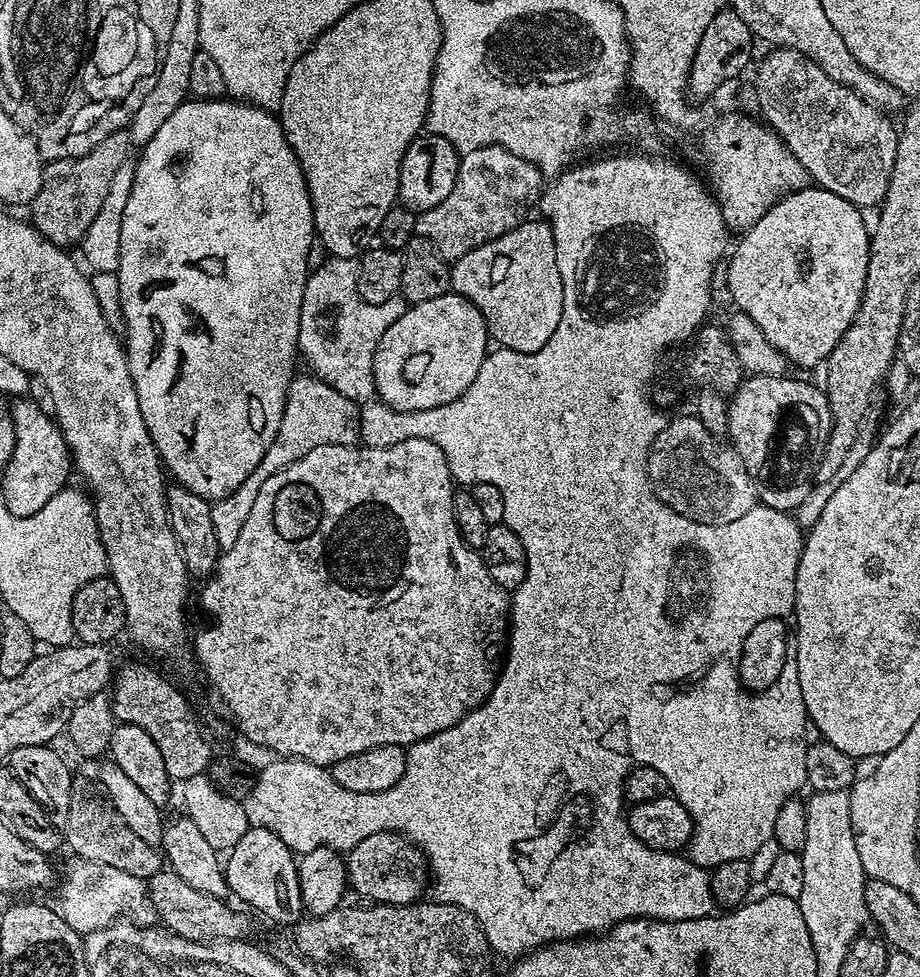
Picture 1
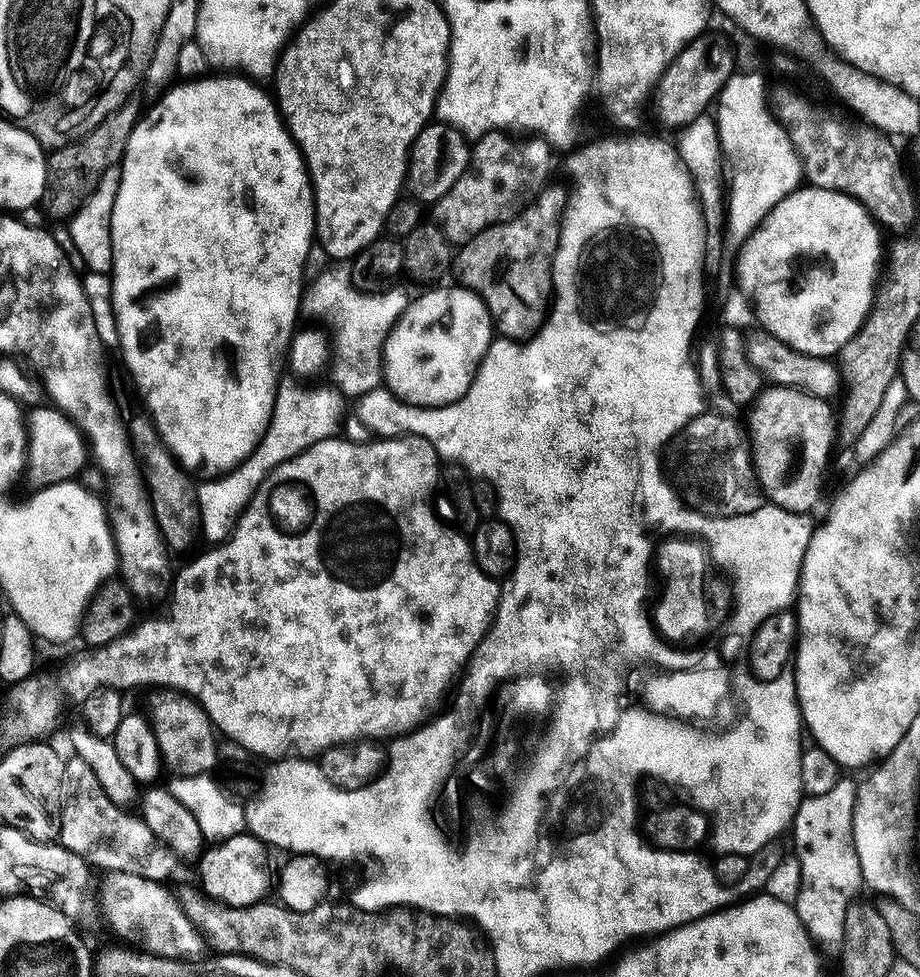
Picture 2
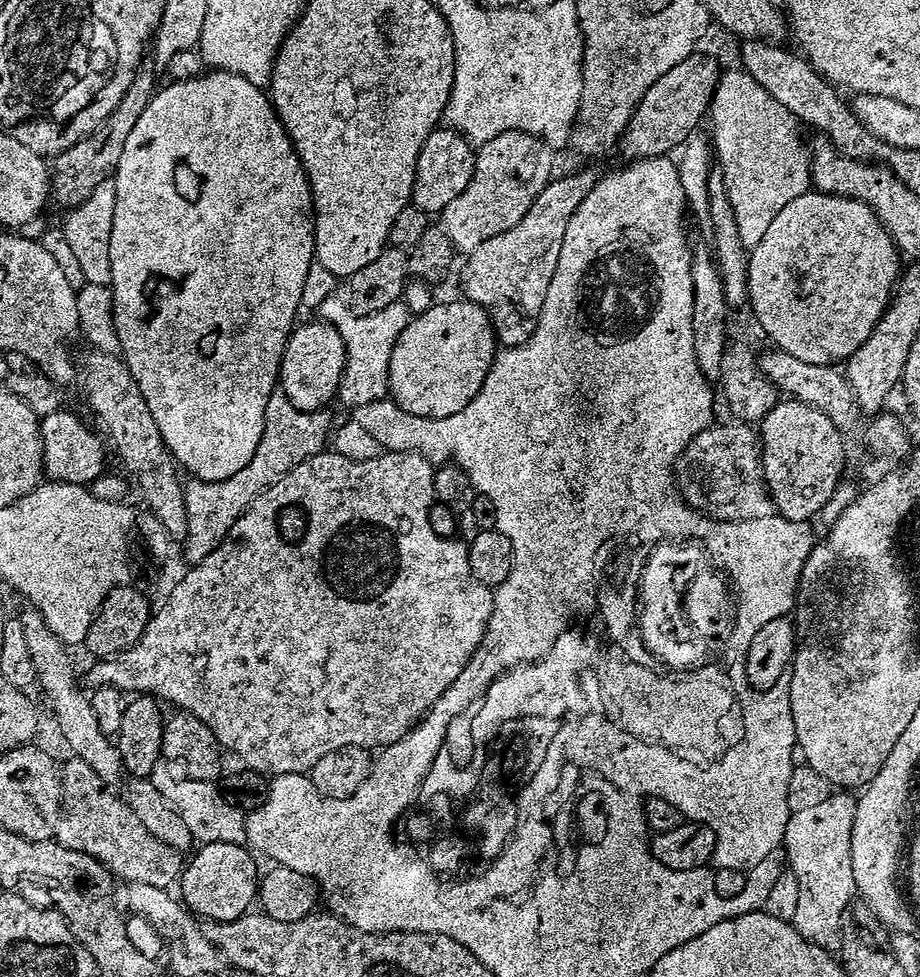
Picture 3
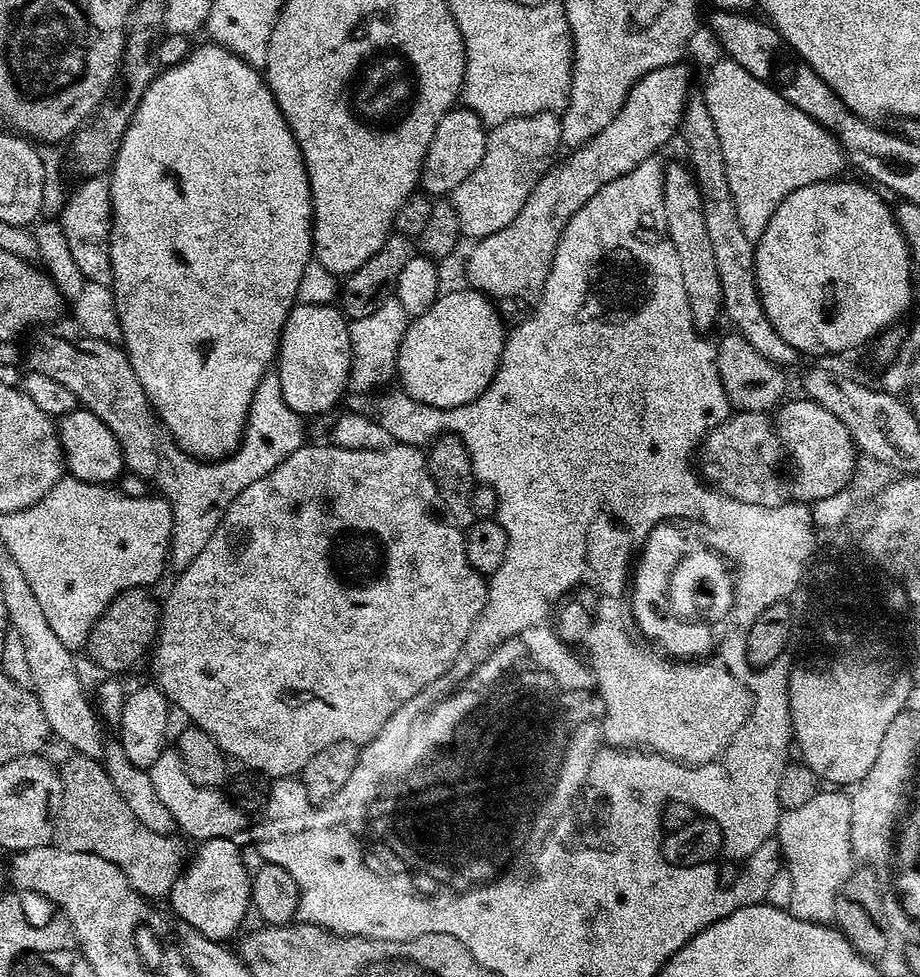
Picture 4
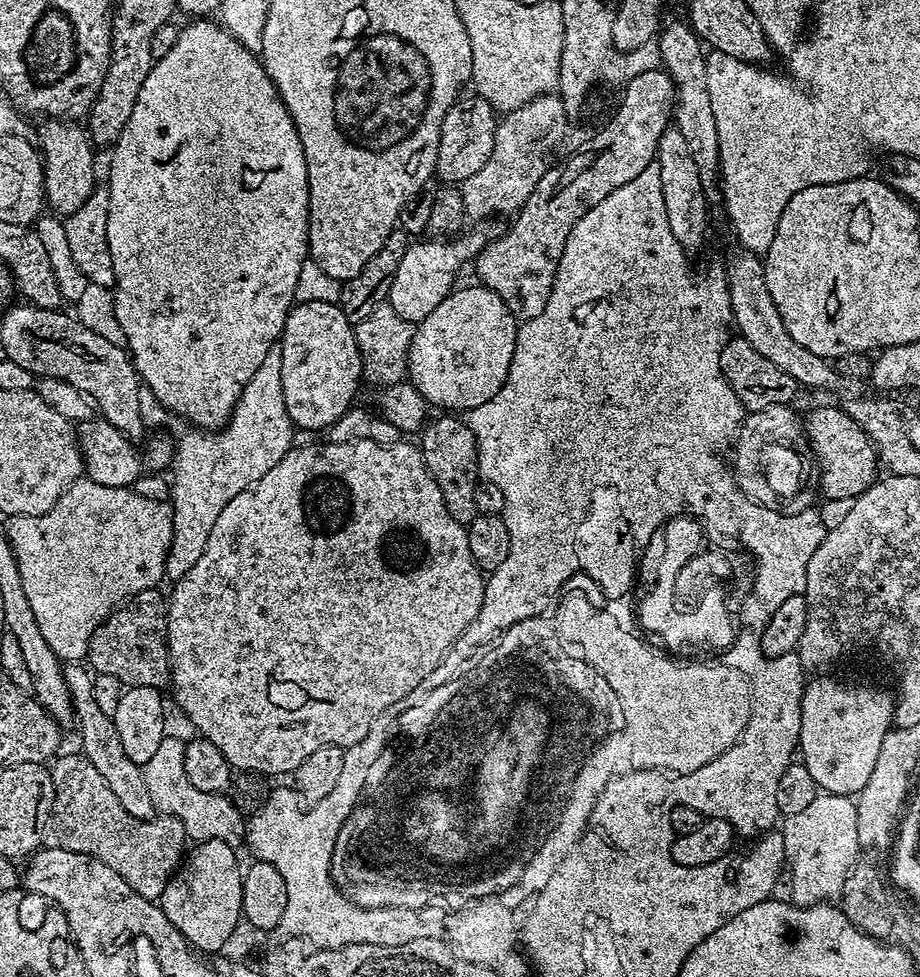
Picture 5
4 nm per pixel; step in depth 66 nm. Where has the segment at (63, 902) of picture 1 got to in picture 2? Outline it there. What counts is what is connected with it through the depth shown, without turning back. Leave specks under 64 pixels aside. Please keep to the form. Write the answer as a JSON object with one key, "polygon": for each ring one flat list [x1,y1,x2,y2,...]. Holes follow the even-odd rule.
{"polygon":[[110,872,103,877,100,884,100,912,108,919,108,924,120,936,140,936,139,947,156,956,166,956,176,960,176,952,182,953,184,958,192,958,203,953,206,941,202,936,196,940,199,930,192,932,195,927,182,910,179,899,172,896,164,889,165,885,158,880,138,878,138,874,126,874,125,872]]}

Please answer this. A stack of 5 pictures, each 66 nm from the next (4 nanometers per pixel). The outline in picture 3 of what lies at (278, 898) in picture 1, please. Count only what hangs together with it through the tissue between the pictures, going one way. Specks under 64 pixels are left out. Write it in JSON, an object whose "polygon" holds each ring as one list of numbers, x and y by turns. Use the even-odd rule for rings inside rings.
{"polygon":[[203,843,191,864,181,873,183,903,195,914,211,921,230,921,253,905,258,896,258,872,253,853,241,843],[252,902,252,904,251,904]]}

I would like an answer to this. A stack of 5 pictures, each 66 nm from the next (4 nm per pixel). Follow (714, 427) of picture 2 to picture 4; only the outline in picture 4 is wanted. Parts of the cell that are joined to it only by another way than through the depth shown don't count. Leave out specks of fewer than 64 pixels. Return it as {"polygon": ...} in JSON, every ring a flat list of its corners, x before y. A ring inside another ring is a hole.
{"polygon":[[736,410,712,429,699,445,698,464,703,479,705,476,706,479,713,480,726,495,733,496,733,501,747,504,752,510,771,510,781,508,786,503,786,484,785,481,784,484,780,481,780,476,776,473,776,458,781,454,782,445,768,412]]}

